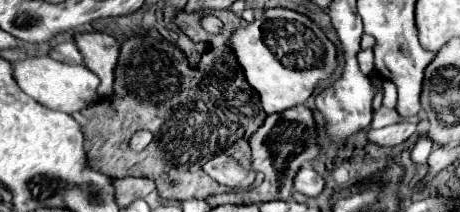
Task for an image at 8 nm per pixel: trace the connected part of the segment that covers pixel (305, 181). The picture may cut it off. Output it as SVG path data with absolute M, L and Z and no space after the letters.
M309 166L299 168L299 174L295 174L295 190L305 196L319 196L325 186L325 180Z

